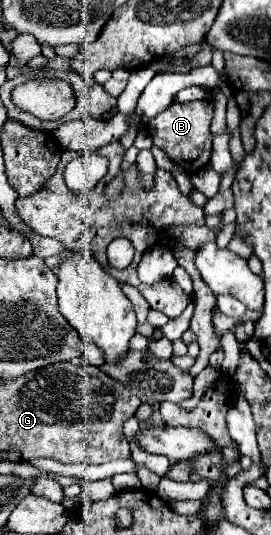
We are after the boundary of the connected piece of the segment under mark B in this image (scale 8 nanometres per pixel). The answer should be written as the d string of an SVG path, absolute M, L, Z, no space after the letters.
M203 98L203 100L195 100L195 102L174 102L159 116L155 116L155 120L151 120L151 124L147 124L147 132L153 138L153 144L157 148L165 150L165 154L175 164L179 164L187 172L195 172L195 170L207 166L210 161L212 134L209 132L209 126L213 120L213 110L215 110L213 98Z

